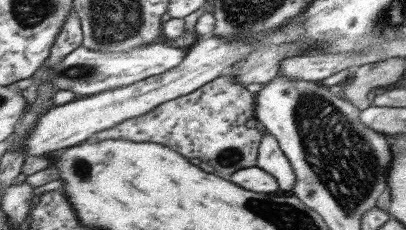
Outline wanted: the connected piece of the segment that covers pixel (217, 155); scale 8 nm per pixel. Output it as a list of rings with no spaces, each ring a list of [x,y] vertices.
[[[223,74],[215,79],[213,83],[207,83],[190,95],[183,95],[170,100],[143,116],[130,118],[116,127],[98,132],[97,135],[92,136],[92,140],[125,139],[143,143],[167,144],[167,146],[177,149],[187,158],[199,158],[203,162],[215,166],[217,176],[223,176],[223,178],[229,180],[235,172],[245,168],[253,168],[258,163],[259,149],[264,136],[259,130],[247,126],[247,122],[251,118],[255,118],[255,95],[253,92],[249,92],[235,75]]]

